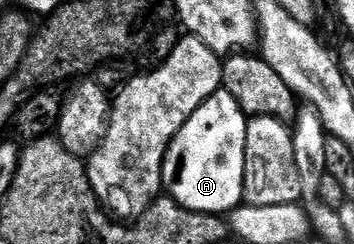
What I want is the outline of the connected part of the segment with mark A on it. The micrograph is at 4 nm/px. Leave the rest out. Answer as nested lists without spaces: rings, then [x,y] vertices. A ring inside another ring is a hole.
[[[224,89],[217,91],[179,129],[165,154],[164,182],[168,194],[189,211],[224,216],[244,200],[244,147],[250,120]]]

